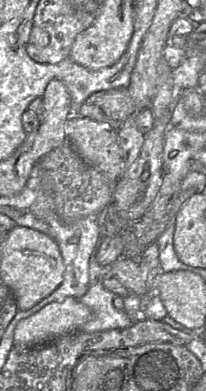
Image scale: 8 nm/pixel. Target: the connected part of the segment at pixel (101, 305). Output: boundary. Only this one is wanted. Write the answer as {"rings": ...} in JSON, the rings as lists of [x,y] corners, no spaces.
{"rings":[[[97,249],[89,262],[89,288],[79,300],[86,305],[91,313],[91,319],[80,330],[84,332],[125,329],[133,321],[124,311],[117,310],[113,305],[115,294],[107,291],[103,285],[106,278],[111,277],[111,266],[100,265],[96,258]]]}

